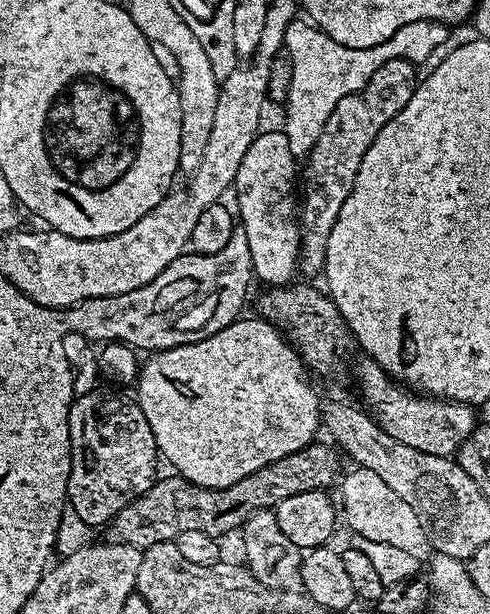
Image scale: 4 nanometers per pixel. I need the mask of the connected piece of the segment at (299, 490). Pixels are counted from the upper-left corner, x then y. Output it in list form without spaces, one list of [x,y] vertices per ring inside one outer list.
[[[331,443],[319,444],[309,444],[301,451],[293,451],[293,455],[271,461],[261,467],[261,471],[245,475],[245,479],[233,483],[233,487],[228,489],[201,487],[178,475],[160,476],[151,484],[149,491],[133,499],[133,503],[126,505],[116,517],[111,518],[110,536],[144,550],[153,543],[174,541],[181,531],[205,531],[205,535],[216,539],[222,538],[222,533],[231,533],[234,529],[236,532],[257,511],[274,510],[281,499],[302,495],[304,491],[330,490],[330,485],[340,480],[340,450]]]

